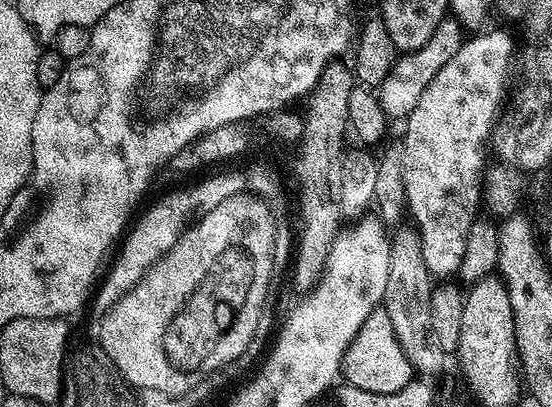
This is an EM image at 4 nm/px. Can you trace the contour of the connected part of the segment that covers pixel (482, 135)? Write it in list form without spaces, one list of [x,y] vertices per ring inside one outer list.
[[[488,30],[480,31],[478,34],[472,35],[475,36],[472,38],[464,39],[463,44],[459,49],[457,50],[457,54],[453,54],[452,56],[448,56],[447,61],[445,62],[445,66],[441,66],[441,70],[437,70],[437,74],[433,78],[433,82],[429,82],[429,86],[425,86],[425,94],[421,94],[421,98],[417,98],[417,106],[413,106],[413,110],[407,115],[407,119],[405,121],[405,127],[407,129],[403,132],[403,140],[401,139],[401,147],[403,149],[403,161],[405,162],[405,194],[407,195],[407,205],[409,207],[409,212],[411,215],[411,212],[415,218],[414,223],[416,224],[416,227],[419,230],[419,237],[421,238],[423,242],[422,246],[422,254],[425,258],[425,266],[429,269],[431,272],[432,277],[435,278],[451,278],[458,273],[459,267],[461,266],[461,260],[464,257],[464,251],[465,251],[465,240],[466,235],[469,234],[469,228],[472,223],[477,219],[477,213],[475,211],[478,210],[478,208],[481,208],[481,177],[484,175],[485,172],[485,163],[483,164],[483,148],[485,152],[485,145],[488,143],[491,130],[495,126],[495,121],[497,119],[497,113],[500,111],[501,105],[499,103],[504,103],[505,100],[505,93],[508,91],[509,88],[509,80],[507,84],[507,71],[512,71],[513,68],[513,36],[510,31],[507,32],[487,32]]]

